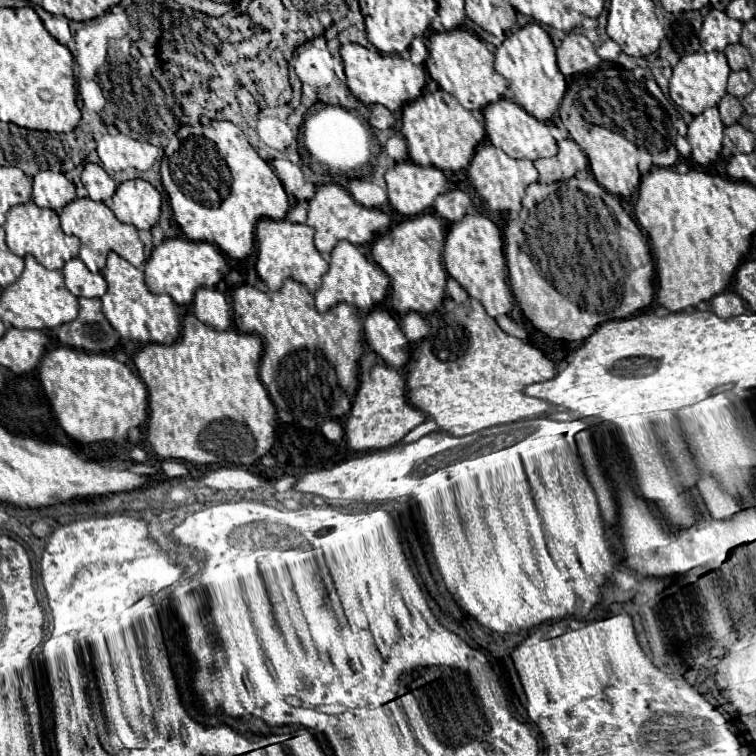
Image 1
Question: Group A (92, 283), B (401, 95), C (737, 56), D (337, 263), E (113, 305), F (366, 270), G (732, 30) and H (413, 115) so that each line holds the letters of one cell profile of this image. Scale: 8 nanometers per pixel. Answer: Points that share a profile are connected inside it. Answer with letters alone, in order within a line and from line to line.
A
B
C
D F
E
G
H

